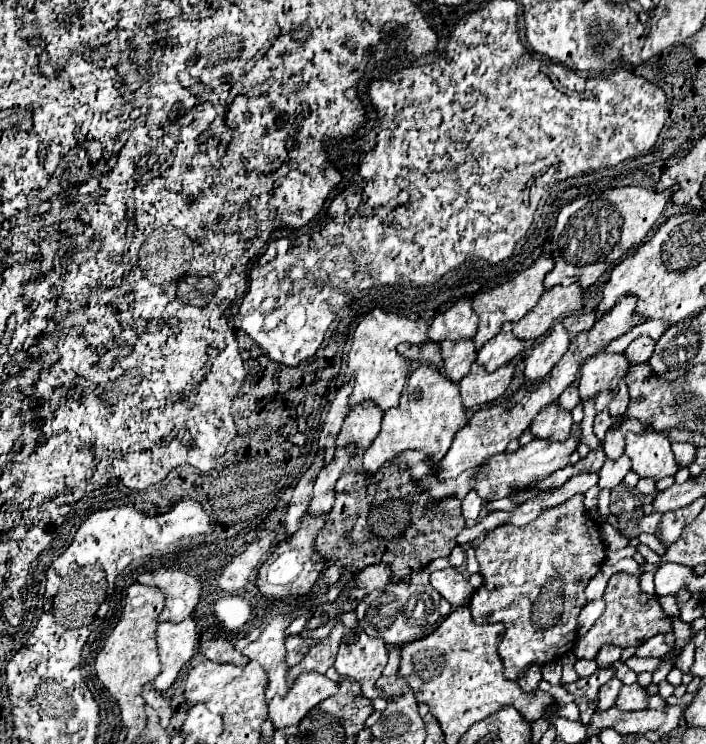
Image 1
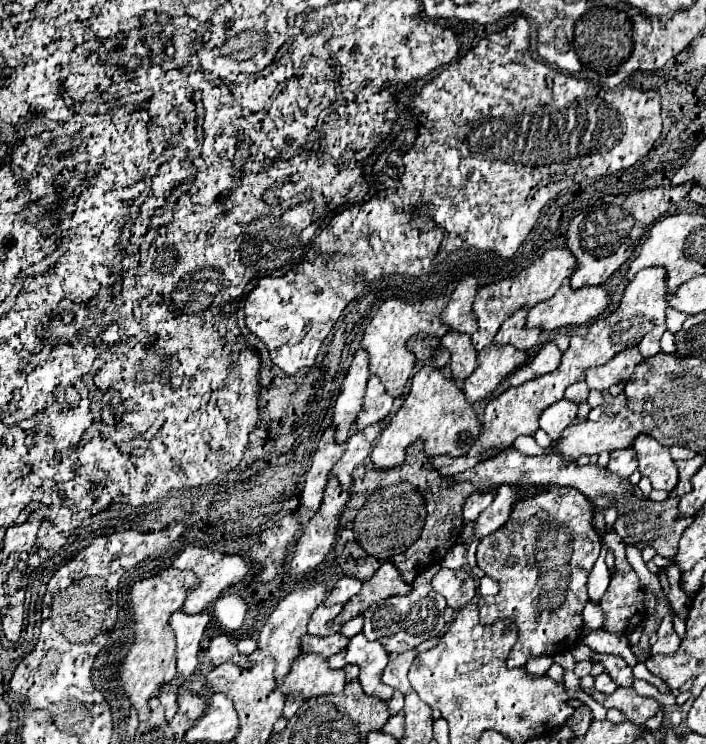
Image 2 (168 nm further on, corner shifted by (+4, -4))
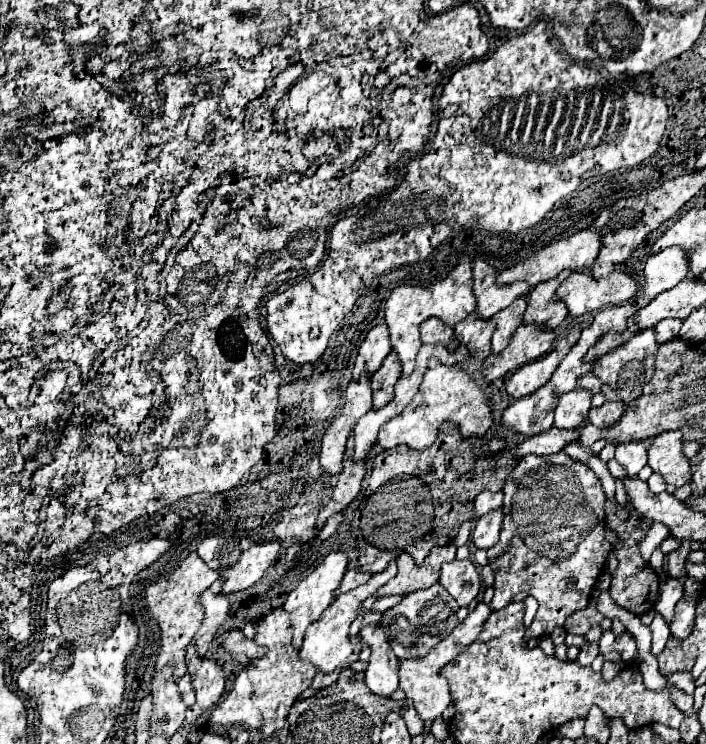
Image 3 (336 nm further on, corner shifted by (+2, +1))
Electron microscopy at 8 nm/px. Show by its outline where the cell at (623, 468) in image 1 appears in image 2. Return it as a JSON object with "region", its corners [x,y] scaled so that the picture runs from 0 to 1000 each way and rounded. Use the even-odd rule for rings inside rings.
{"region":[[[890,601],[890,603],[873,603],[873,606],[867,606],[858,630],[864,630],[864,636],[875,638],[878,644],[890,644],[901,633],[898,603]]]}

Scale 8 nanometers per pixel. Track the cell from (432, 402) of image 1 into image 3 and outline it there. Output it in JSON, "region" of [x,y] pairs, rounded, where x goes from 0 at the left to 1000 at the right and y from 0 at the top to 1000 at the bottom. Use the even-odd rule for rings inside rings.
{"region":[[[620,481],[606,484],[606,495],[601,511],[595,516],[586,538],[558,562],[552,562],[535,581],[535,597],[550,605],[564,597],[575,597],[581,602],[606,602],[623,578],[629,565],[646,567],[652,573],[654,586],[686,586],[697,573],[697,551],[691,546],[691,535],[686,524],[671,513],[666,503],[660,503],[652,492],[632,492]]]}

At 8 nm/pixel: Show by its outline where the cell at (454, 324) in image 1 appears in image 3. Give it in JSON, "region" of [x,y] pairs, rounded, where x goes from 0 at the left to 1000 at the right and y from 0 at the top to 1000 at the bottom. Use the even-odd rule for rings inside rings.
{"region":[[[683,347],[671,349],[671,395],[677,403],[674,419],[683,427],[697,427],[703,419],[722,411],[731,401],[748,398],[756,387],[748,379],[728,379],[720,384],[705,384],[703,371],[705,366],[691,352],[686,352]]]}

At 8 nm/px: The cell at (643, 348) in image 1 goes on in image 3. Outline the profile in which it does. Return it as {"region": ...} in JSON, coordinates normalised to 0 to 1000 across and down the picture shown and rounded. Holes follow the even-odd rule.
{"region":[[[943,427],[941,433],[932,433],[929,435],[929,449],[932,449],[929,454],[932,454],[932,460],[935,462],[949,460],[952,454],[960,452],[963,441],[966,441],[966,430],[963,427]]]}

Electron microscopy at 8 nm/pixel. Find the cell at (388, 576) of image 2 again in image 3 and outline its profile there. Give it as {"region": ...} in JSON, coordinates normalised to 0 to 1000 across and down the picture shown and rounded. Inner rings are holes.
{"region":[[[632,731],[632,734],[618,734],[598,761],[586,758],[586,750],[569,742],[564,747],[564,772],[544,788],[538,790],[535,801],[552,801],[552,798],[581,798],[598,790],[612,788],[623,777],[623,761],[629,755],[646,753],[646,731]]]}

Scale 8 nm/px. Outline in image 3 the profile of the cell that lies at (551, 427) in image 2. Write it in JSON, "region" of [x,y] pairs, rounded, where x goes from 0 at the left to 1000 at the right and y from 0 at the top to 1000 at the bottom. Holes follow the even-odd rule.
{"region":[[[813,522],[805,530],[796,530],[788,546],[788,556],[785,556],[785,573],[793,578],[810,578],[819,575],[830,559],[833,551],[839,548],[839,527],[827,524],[827,522]]]}

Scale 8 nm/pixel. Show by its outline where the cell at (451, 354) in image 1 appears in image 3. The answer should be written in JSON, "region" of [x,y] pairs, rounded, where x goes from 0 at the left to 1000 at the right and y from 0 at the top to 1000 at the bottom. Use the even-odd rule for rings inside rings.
{"region":[[[663,422],[663,427],[657,427],[654,433],[649,433],[643,438],[646,454],[660,462],[669,465],[669,478],[671,481],[691,481],[697,473],[694,465],[694,454],[703,444],[700,430],[686,430],[677,422]]]}

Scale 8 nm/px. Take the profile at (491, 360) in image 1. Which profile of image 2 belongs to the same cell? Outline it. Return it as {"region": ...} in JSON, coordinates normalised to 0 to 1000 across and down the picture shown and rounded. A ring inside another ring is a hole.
{"region":[[[731,418],[725,426],[720,426],[711,440],[705,442],[700,461],[703,464],[725,464],[734,472],[745,472],[751,469],[765,450],[765,442],[745,442],[742,440],[745,431],[745,418]]]}

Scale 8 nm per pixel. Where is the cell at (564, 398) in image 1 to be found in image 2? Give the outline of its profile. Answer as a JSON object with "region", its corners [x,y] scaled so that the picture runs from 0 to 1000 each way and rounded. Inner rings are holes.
{"region":[[[822,512],[822,515],[813,515],[813,517],[807,517],[807,520],[802,523],[799,536],[810,539],[810,542],[824,542],[824,539],[830,539],[833,526],[836,526],[836,523],[830,520],[830,515],[827,515],[827,512]]]}

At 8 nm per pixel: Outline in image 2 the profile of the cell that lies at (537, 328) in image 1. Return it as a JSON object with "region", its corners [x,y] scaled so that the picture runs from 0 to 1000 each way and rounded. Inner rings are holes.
{"region":[[[793,386],[782,402],[773,402],[754,413],[745,426],[745,440],[762,440],[782,445],[799,437],[824,437],[847,426],[864,407],[864,399],[853,386],[807,388]]]}

